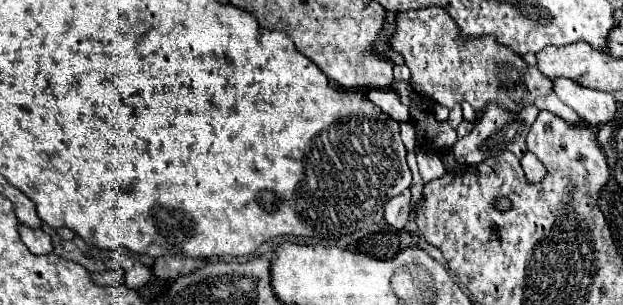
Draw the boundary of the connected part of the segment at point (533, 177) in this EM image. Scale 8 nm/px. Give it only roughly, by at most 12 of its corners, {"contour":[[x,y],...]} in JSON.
{"contour":[[528,151],[528,165],[522,165],[530,183],[546,175],[546,167]]}

